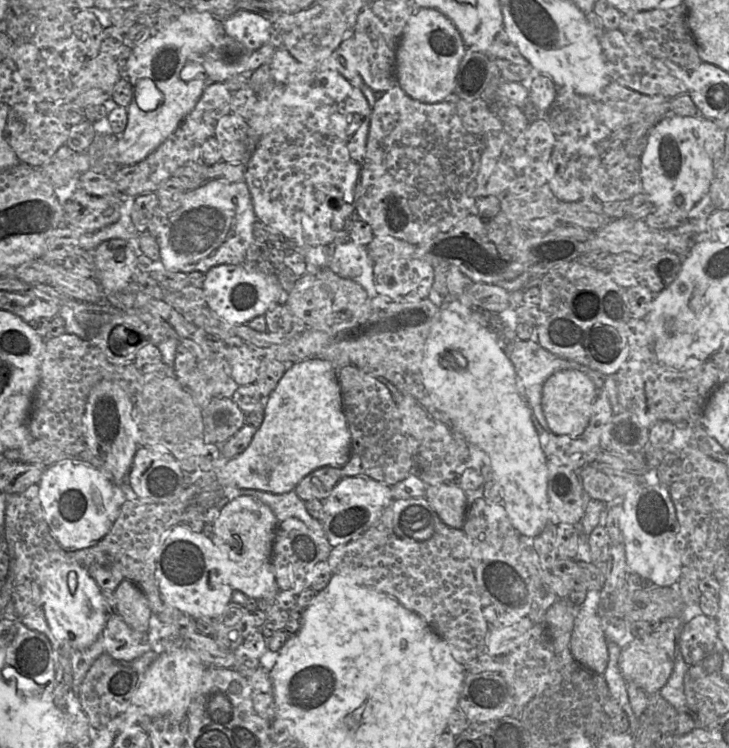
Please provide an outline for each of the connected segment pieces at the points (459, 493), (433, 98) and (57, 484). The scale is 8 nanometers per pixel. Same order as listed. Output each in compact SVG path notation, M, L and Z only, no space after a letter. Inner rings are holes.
M459 483L428 485L425 498L447 526L463 526L468 509L468 496Z
M417 8L408 20L396 51L397 84L423 103L442 102L454 92L454 82L466 46L452 21L434 8Z
M63 459L48 466L38 485L43 517L51 536L65 550L81 550L96 545L109 533L118 517L120 507L114 501L115 484L101 469L84 460ZM96 487L103 497L102 508L94 502Z

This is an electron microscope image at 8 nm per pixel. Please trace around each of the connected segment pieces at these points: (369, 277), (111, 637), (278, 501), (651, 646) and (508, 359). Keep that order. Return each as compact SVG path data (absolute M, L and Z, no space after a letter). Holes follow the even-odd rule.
M334 242L327 245L330 258L329 266L340 277L349 278L357 282L366 292L368 298L380 295L373 283L374 261L371 259L367 247L353 242L339 244Z
M118 613L109 617L102 635L104 652L119 663L129 664L151 649L147 633L131 629Z
M221 487L224 491L224 497L229 502L240 495L252 496L263 502L273 511L277 522L282 522L288 518L299 518L307 522L306 516L310 515L306 509L305 501L300 499L295 491L283 494L273 494L260 490L239 489L237 487Z
M680 618L666 619L647 637L636 639L621 648L620 669L626 681L638 685L647 694L660 692L672 674L682 626Z
M443 299L439 318L430 329L425 341L420 372L429 396L438 398L443 415L445 411L450 417L452 427L449 433L452 437L457 437L458 434L487 453L510 521L527 539L535 539L551 522L547 492L547 458L533 424L533 416L547 433L551 433L542 408L543 386L552 374L568 369L584 373L593 381L597 389L603 389L605 375L573 360L556 356L535 340L516 338L508 343L504 351L498 344L496 334L487 326L487 322L478 311L464 306L457 299ZM518 379L524 386L526 399L519 391Z

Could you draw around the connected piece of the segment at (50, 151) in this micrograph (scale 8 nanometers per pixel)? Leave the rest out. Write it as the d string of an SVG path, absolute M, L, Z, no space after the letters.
M20 103L9 109L7 139L10 148L14 151L20 164L26 164L32 167L42 167L51 162L55 152L62 147L68 137L68 128L61 122L56 114L45 114L37 109L35 103Z

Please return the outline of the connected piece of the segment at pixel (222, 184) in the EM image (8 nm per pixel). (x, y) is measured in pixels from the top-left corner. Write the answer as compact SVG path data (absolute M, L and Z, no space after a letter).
M206 181L198 188L187 191L181 206L169 214L164 225L159 226L155 237L159 260L167 271L186 274L193 271L206 273L221 264L242 264L254 241L253 224L256 219L245 181Z

